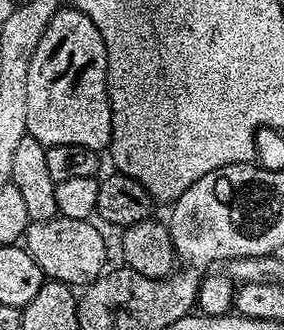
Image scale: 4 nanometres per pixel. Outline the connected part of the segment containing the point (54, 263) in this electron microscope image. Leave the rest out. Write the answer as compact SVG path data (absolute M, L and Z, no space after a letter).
M56 215L52 220L34 220L24 231L22 247L38 262L45 277L69 286L87 286L105 271L108 244L92 220Z

